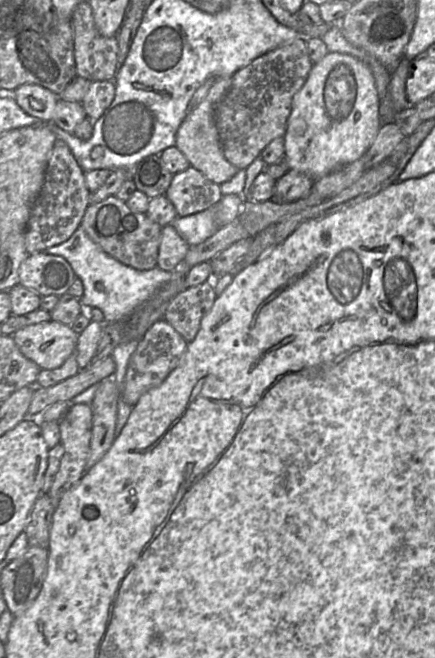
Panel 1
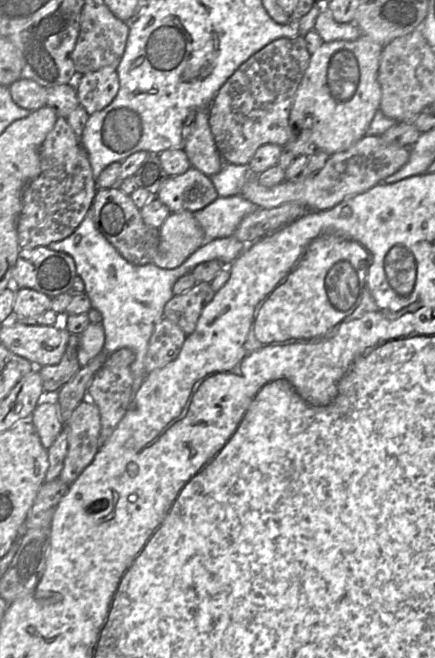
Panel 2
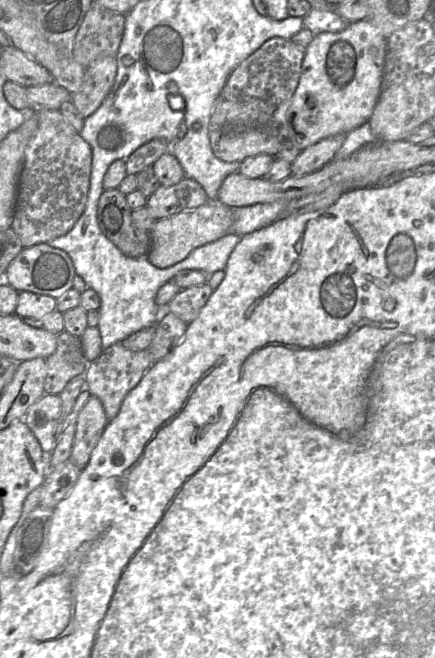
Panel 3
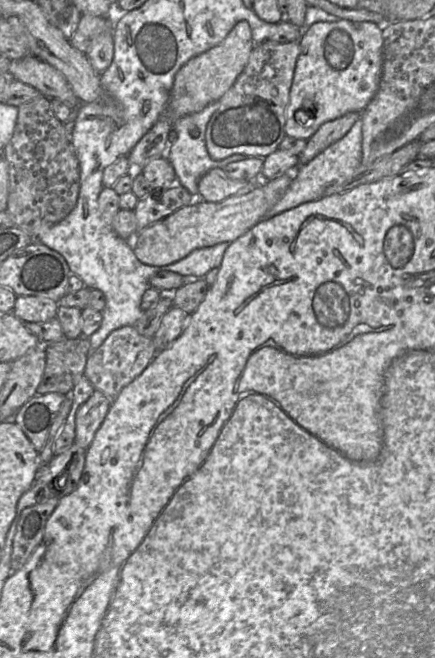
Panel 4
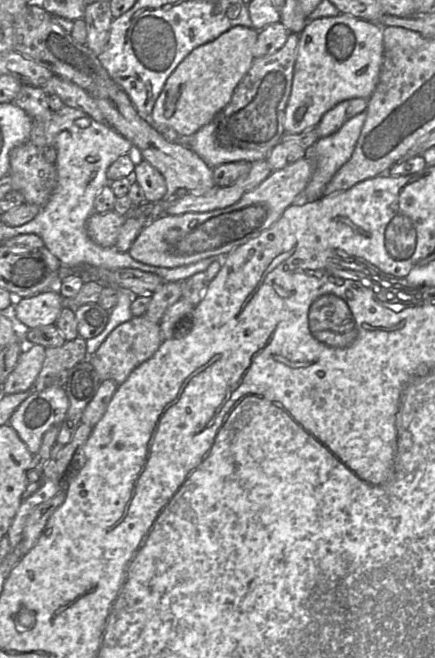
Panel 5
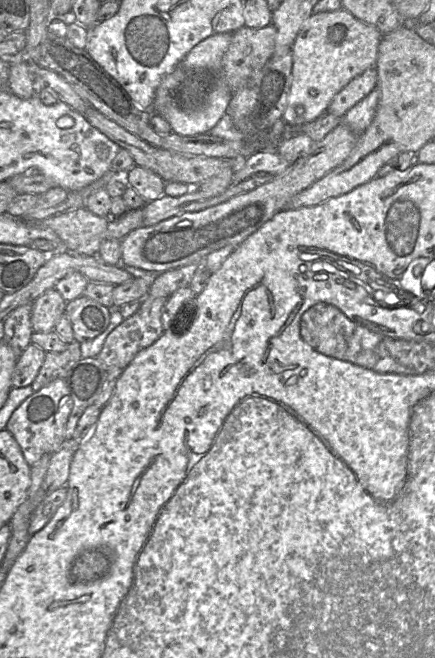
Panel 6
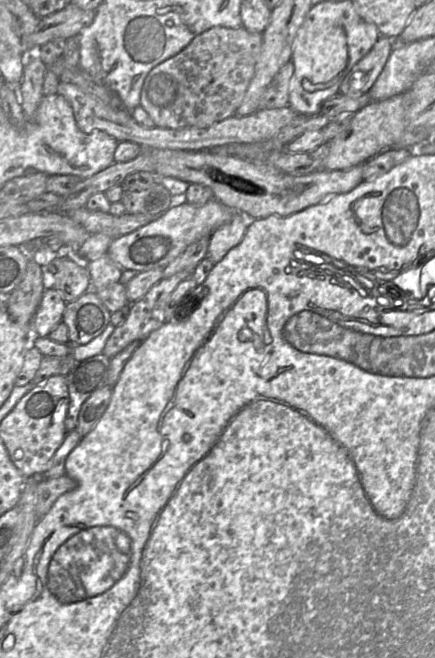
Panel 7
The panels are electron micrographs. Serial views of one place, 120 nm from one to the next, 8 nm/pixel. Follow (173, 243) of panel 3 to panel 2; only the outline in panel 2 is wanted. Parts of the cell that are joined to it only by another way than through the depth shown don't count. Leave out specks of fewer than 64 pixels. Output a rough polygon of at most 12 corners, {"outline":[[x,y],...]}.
{"outline":[[172,212],[152,263],[177,268],[205,242],[194,213]]}

